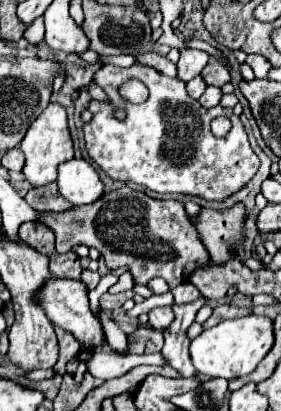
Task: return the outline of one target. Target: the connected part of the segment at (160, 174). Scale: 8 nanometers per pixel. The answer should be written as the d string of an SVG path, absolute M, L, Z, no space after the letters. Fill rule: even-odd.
M101 66L93 78L107 92L111 104L97 100L89 104L93 120L83 126L83 134L89 156L107 176L121 182L135 182L159 194L199 196L209 202L227 200L255 176L259 158L251 150L247 132L243 130L243 124L239 116L233 114L233 110L223 106L205 110L187 94L185 82L163 76L147 66ZM131 78L143 82L149 88L147 102L131 104L123 100L119 88ZM117 106L127 110L127 118L123 122L113 116L113 108ZM217 116L227 116L231 120L231 134L235 132L235 136L215 138L211 134L209 122Z

